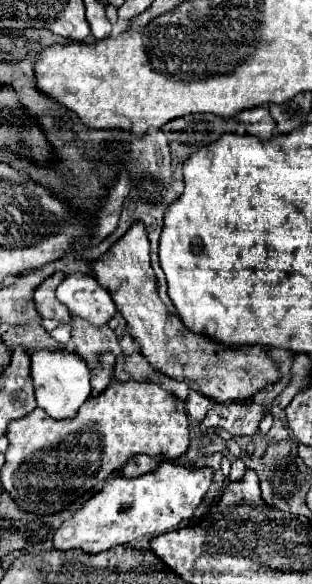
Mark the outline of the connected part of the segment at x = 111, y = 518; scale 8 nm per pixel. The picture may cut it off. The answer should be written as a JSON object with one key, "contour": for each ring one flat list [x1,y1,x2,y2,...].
{"contour":[[160,456,160,464,154,472,142,474,138,478,114,476,56,530,54,548,64,552,80,548,88,554,98,554,142,536,154,538,166,534,180,522,188,522,194,516,194,510,200,506,212,486,212,478,214,470,208,466,192,468,166,460,164,456]]}

